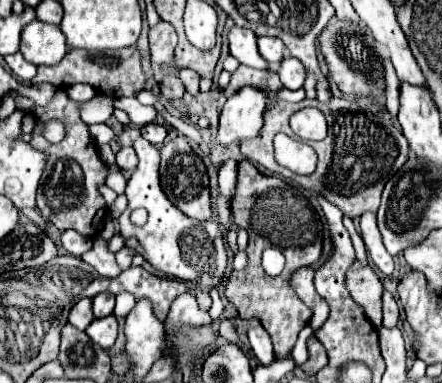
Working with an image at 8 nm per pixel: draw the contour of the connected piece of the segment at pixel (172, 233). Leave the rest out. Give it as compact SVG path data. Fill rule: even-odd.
M139 137L133 143L133 147L137 151L139 165L133 171L133 175L127 181L125 188L127 209L119 217L119 233L121 233L121 237L123 239L135 237L139 241L139 245L143 247L143 251L145 251L145 255L143 255L145 261L151 263L157 271L163 271L163 273L167 273L171 277L177 277L177 279L181 279L185 283L191 283L191 285L195 285L195 287L199 287L203 291L217 287L223 281L223 273L225 273L225 267L227 267L227 243L225 243L223 229L215 221L211 221L211 219L209 221L191 221L189 217L179 213L179 209L175 209L175 205L171 205L171 201L165 197L165 193L163 193L163 189L159 185L159 149L155 145L151 145L149 141L145 141L143 137ZM137 207L145 207L149 211L149 221L141 229L139 227L131 227L131 223L125 221L125 219L129 219L127 215L131 215L131 211L137 209Z

